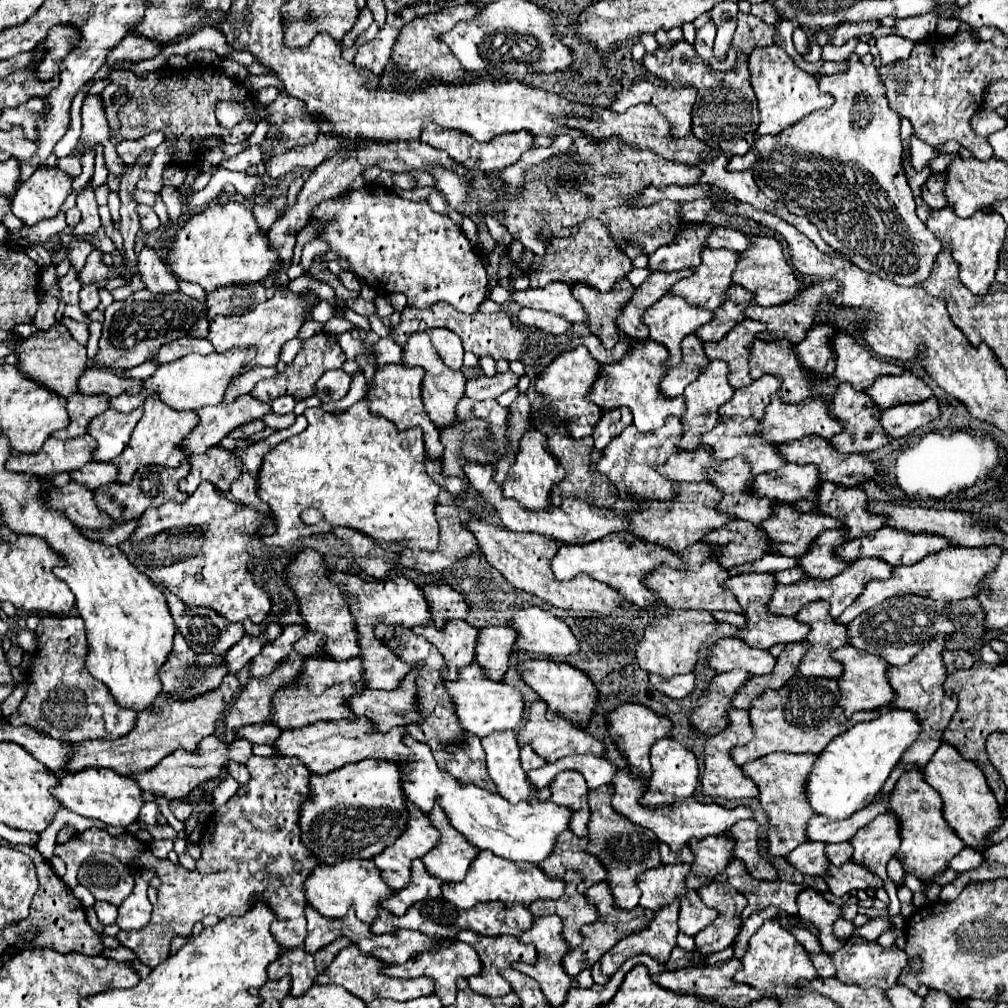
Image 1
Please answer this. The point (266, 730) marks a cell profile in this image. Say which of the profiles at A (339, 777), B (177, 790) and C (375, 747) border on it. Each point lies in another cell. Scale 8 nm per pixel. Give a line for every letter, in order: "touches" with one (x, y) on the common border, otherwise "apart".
A: apart
B: touches (245, 738)
C: touches (278, 737)

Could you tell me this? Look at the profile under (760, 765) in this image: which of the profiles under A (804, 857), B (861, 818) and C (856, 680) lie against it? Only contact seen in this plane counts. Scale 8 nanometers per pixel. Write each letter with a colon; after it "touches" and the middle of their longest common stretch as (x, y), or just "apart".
A: touches (796, 847)
B: touches (807, 826)
C: apart

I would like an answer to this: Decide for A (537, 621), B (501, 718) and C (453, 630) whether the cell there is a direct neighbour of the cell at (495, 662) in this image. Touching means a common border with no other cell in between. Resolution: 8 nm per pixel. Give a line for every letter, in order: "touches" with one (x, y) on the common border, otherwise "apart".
A: touches (516, 637)
B: touches (486, 673)
C: touches (475, 646)

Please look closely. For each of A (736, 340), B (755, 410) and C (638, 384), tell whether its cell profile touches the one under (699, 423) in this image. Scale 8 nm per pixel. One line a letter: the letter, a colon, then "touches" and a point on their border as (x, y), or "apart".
A: touches (728, 368)
B: touches (726, 402)
C: touches (685, 406)

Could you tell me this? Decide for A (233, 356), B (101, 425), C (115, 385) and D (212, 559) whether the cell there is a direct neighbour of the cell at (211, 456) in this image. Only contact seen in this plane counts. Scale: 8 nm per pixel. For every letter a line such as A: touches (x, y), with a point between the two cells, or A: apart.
A: apart
B: apart
C: apart
D: touches (212, 484)

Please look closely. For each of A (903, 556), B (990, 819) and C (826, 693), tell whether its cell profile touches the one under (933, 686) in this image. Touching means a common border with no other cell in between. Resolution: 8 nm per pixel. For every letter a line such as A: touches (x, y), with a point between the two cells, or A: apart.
A: apart
B: touches (932, 755)
C: apart

